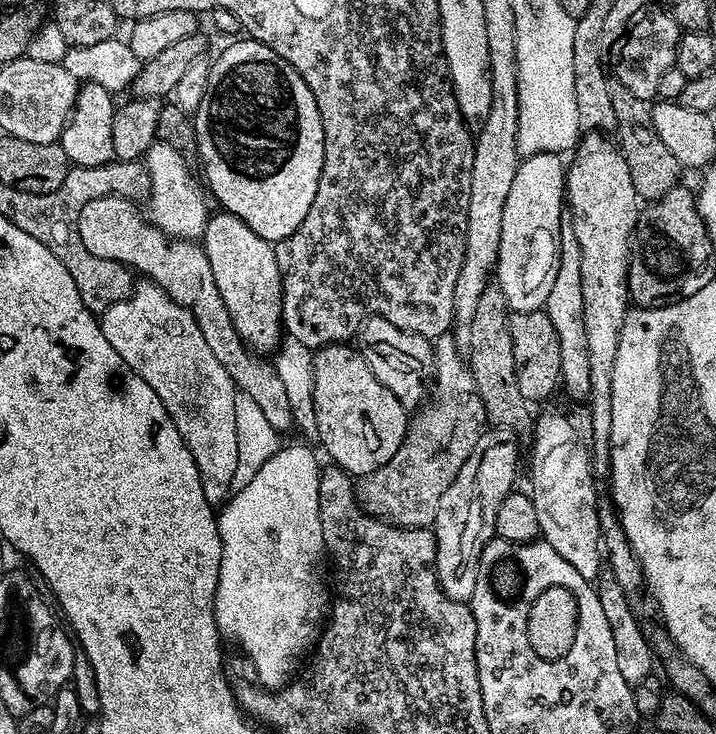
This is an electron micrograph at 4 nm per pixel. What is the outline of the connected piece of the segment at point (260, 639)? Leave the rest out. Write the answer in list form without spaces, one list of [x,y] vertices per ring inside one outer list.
[[[292,444],[289,446],[282,446],[279,448],[270,459],[266,462],[266,466],[262,466],[262,470],[258,470],[258,474],[254,474],[254,478],[250,478],[249,480],[243,481],[229,495],[226,503],[219,509],[218,512],[218,523],[220,526],[220,541],[222,542],[222,562],[220,563],[220,573],[218,574],[218,584],[216,586],[216,593],[214,594],[214,618],[216,619],[216,629],[219,630],[221,637],[225,641],[236,639],[236,644],[238,647],[241,648],[242,651],[245,652],[246,655],[249,656],[250,659],[252,659],[252,668],[254,671],[256,671],[255,679],[259,681],[263,687],[269,689],[269,690],[279,690],[285,685],[289,683],[297,675],[298,667],[296,668],[296,663],[299,662],[300,656],[307,657],[309,653],[313,651],[314,645],[322,631],[322,621],[325,619],[326,613],[329,611],[330,608],[330,592],[328,589],[328,592],[326,589],[324,589],[324,576],[322,573],[320,573],[320,559],[323,561],[325,559],[326,553],[324,551],[324,539],[322,538],[322,522],[318,518],[318,482],[320,481],[320,470],[321,465],[319,463],[316,464],[316,456],[314,453],[311,452],[310,449],[307,448],[304,444]]]

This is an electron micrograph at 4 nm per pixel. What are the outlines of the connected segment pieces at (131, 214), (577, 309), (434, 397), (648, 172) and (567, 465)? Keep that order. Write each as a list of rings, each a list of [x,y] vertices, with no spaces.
[[[103,196],[94,198],[94,202],[86,202],[76,223],[82,246],[86,246],[90,254],[123,264],[133,273],[144,272],[140,274],[147,274],[164,289],[167,296],[184,305],[198,322],[198,330],[202,330],[206,346],[210,346],[214,358],[218,358],[226,374],[230,374],[235,382],[236,391],[248,395],[262,409],[262,414],[276,432],[287,433],[288,419],[292,416],[289,385],[282,382],[275,363],[253,354],[242,342],[238,330],[234,330],[234,322],[230,322],[226,302],[222,302],[222,294],[218,294],[218,286],[203,247],[196,242],[181,242],[165,236],[145,222],[141,213],[140,216],[136,213],[136,207],[125,196]]]
[[[571,223],[560,225],[560,261],[554,286],[543,306],[545,312],[558,333],[558,350],[562,353],[560,382],[563,391],[568,391],[574,399],[587,401],[590,394],[590,346],[586,342],[584,325],[584,307],[582,306],[582,250],[578,238],[574,236]]]
[[[455,335],[435,337],[434,387],[430,399],[409,419],[406,438],[402,446],[398,446],[398,454],[378,470],[355,481],[356,501],[364,511],[396,528],[432,528],[436,523],[438,501],[446,494],[450,482],[458,478],[462,462],[470,458],[488,423],[478,386]]]
[[[613,82],[610,86],[610,103],[614,106],[614,129],[618,147],[624,153],[630,166],[630,174],[634,178],[634,190],[641,201],[660,200],[663,196],[681,183],[682,169],[678,158],[670,154],[670,149],[658,138],[652,125],[652,104],[632,94],[626,86]]]
[[[560,412],[537,415],[532,438],[530,495],[538,514],[540,536],[554,546],[554,550],[558,550],[558,554],[562,554],[562,558],[566,558],[566,562],[582,574],[582,578],[595,581],[602,572],[602,537],[600,508],[596,504],[597,481],[594,479],[589,445]]]

